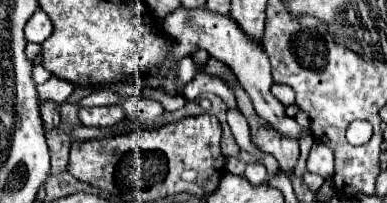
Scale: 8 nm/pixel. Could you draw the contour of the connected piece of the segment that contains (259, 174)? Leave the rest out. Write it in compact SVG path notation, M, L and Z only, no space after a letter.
M249 163L245 169L245 177L253 187L259 187L267 179L267 169L261 163Z

